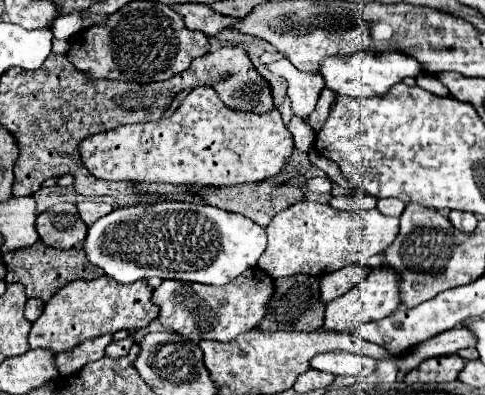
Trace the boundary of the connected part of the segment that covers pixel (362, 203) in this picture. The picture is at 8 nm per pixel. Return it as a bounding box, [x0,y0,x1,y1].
[329,192,377,210]

